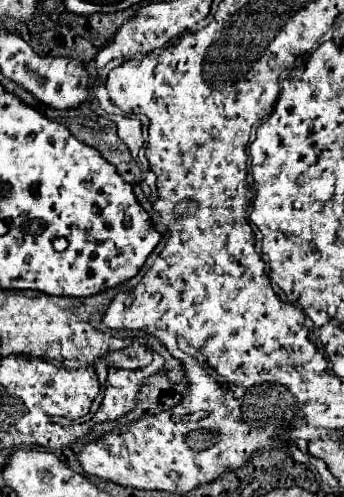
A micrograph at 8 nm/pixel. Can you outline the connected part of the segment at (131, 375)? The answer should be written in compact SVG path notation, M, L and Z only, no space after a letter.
M153 353L153 360L147 366L136 371L124 371L124 369L108 369L108 383L104 387L104 399L100 409L92 415L88 425L82 425L82 431L86 435L86 429L90 431L94 423L104 421L116 421L124 417L128 411L136 407L136 395L140 387L146 383L146 379L162 370L164 359L157 353Z

